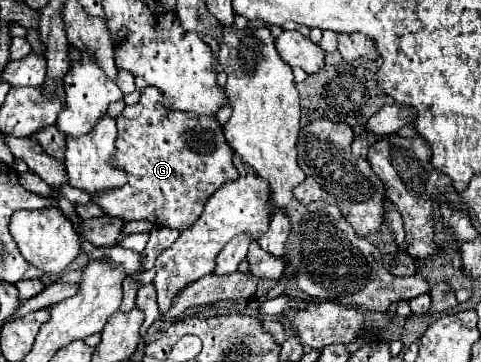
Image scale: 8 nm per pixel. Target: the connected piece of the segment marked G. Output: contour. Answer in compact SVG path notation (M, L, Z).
M146 87L138 103L124 107L116 119L118 139L116 139L116 165L128 173L128 183L112 193L104 193L98 205L106 215L118 217L122 221L146 219L160 227L172 227L182 231L196 219L204 207L204 201L218 189L224 181L234 181L238 171L234 167L234 151L226 143L224 129L216 115L196 115L188 111L172 111L162 103L162 95L156 87Z

